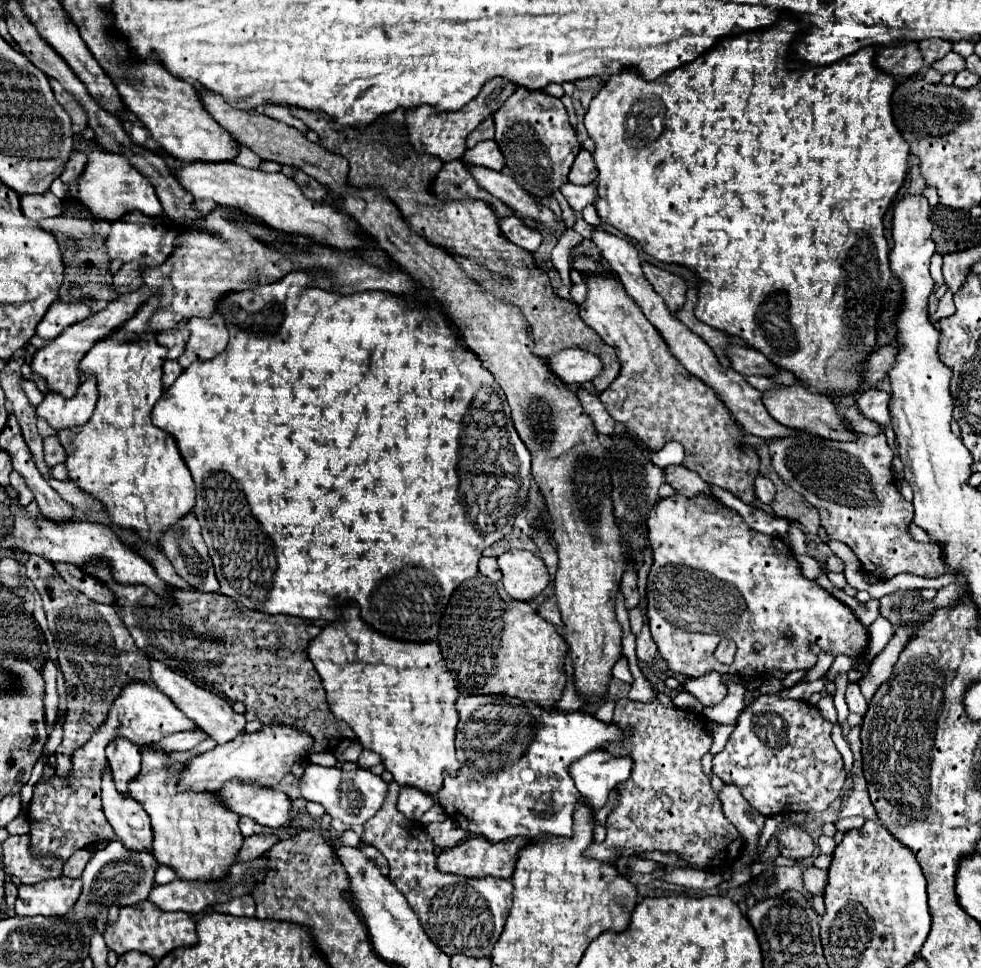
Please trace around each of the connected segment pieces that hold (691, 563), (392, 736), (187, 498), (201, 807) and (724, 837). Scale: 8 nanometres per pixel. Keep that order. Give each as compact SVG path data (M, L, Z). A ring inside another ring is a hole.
M681 494L659 500L653 512L645 516L645 526L647 542L653 550L653 566L647 576L647 620L659 654L667 660L673 672L701 676L717 670L741 678L763 678L769 670L809 670L817 662L817 656L809 648L811 644L819 644L821 650L835 656L847 654L855 660L855 668L867 672L867 666L857 660L867 646L867 628L857 622L855 614L845 604L801 574L799 564L789 554L791 548L781 538L751 530L737 512L713 504L709 498L683 498ZM785 632L793 632L795 638L785 640ZM723 638L737 642L733 664L715 662L713 652ZM757 642L763 644L761 654L753 652L753 644Z
M345 606L343 620L323 628L323 632L311 640L309 658L321 676L331 712L351 726L363 748L381 756L381 764L393 774L393 780L399 786L413 786L435 796L441 790L443 772L457 776L455 726L459 720L455 700L459 698L459 690L451 672L445 668L437 642L413 644L385 638L363 624L357 606Z
M153 296L131 320L125 322L125 326L113 336L99 340L89 354L81 360L81 372L83 374L95 374L97 376L97 388L99 388L99 400L95 406L93 416L89 418L87 424L75 426L71 430L57 430L57 438L61 440L61 446L67 452L65 466L67 466L67 476L99 500L109 514L111 522L121 526L123 530L133 530L143 542L161 546L163 534L181 520L181 516L189 514L195 506L195 484L191 478L191 472L183 464L183 458L179 456L177 444L173 438L169 438L165 432L157 430L151 424L151 410L157 398L163 394L163 362L167 358L167 348L159 346L155 340L153 332L147 332L149 320L153 312L159 306L159 298Z
M143 750L143 768L137 774L135 780L129 782L129 794L133 794L133 800L137 800L145 812L151 818L151 828L153 828L153 856L159 864L169 866L175 870L179 880L189 880L189 882L211 882L219 880L229 874L229 868L237 862L235 856L241 848L241 832L239 832L239 816L223 808L215 798L213 792L177 792L177 776L181 774L181 764L175 764L169 760L165 752L157 750Z
M621 698L615 704L613 724L619 728L631 728L629 732L633 732L633 736L629 736L629 740L621 740L621 744L605 744L605 752L613 756L629 756L633 760L633 772L629 780L617 784L615 792L619 794L619 802L609 812L609 816L613 816L613 826L607 824L607 838L603 844L589 846L589 856L607 864L615 862L619 856L659 850L677 854L687 866L693 866L695 870L729 870L737 860L739 848L743 852L745 840L741 840L737 828L725 818L715 790L711 788L707 774L701 770L701 758L711 748L711 736L705 730L705 718L691 710L663 706L659 700L633 702Z

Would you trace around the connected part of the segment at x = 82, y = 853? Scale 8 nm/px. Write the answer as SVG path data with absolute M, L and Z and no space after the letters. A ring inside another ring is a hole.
M81 848L81 850L77 850L77 852L75 852L67 862L65 862L63 874L69 876L69 878L79 878L81 872L85 870L85 864L89 862L89 858L91 858L89 848Z

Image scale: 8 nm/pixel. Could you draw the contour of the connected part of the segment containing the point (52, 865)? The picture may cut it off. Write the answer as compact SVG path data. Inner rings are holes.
M29 834L9 836L3 842L5 872L21 884L37 884L39 880L61 876L63 860L55 856L33 856L29 852Z

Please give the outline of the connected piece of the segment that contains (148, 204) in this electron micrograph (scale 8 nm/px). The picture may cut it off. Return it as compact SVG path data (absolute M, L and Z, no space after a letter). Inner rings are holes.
M93 150L89 152L89 162L79 178L79 200L91 210L95 218L103 220L119 220L121 216L141 210L147 216L163 216L161 202L155 194L153 184L125 160L125 156L117 156L113 152L103 152L103 150Z

